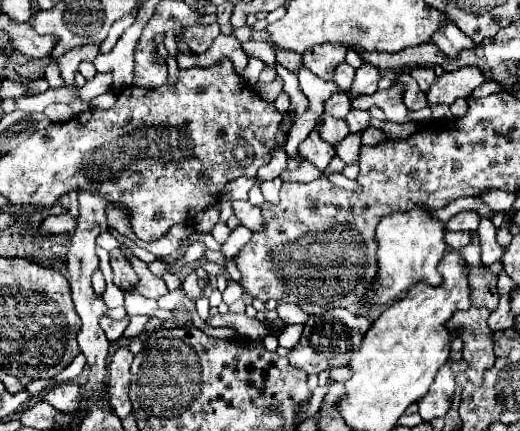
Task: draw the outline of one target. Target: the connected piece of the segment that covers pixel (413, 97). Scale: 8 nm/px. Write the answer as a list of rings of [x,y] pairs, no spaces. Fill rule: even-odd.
[[[402,73],[396,77],[396,81],[404,83],[406,85],[406,93],[404,93],[404,103],[410,111],[418,111],[418,109],[424,109],[426,103],[420,103],[420,87],[418,83],[408,75],[408,73]]]

